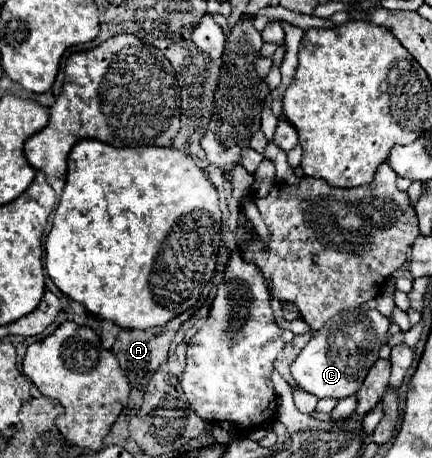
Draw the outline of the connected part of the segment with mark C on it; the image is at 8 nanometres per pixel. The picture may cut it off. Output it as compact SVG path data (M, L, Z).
M344 310L330 318L326 326L314 332L312 340L290 364L290 372L296 386L314 394L316 398L346 398L358 392L362 380L366 378L370 366L378 360L378 350L382 338L390 328L390 318L382 316L378 310Z

